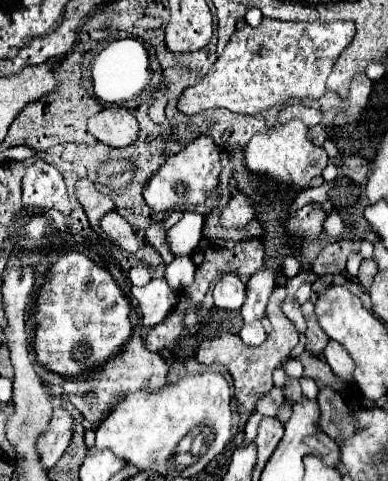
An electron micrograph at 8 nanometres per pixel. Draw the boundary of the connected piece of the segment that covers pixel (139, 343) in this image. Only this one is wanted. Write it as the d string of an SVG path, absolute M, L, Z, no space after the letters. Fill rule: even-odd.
M134 327L134 333L128 341L128 345L124 345L122 353L118 353L116 357L112 357L112 361L108 361L98 373L92 373L90 377L86 379L66 379L66 377L60 377L58 373L50 373L46 371L42 365L34 363L34 369L36 373L40 375L40 379L48 385L58 385L68 397L70 401L78 407L78 411L90 421L90 423L98 423L106 417L106 413L120 401L124 399L124 395L132 393L132 391L138 391L138 389L162 389L168 381L166 381L166 373L168 373L168 365L166 361L158 355L158 353L152 353L148 351L148 347L144 345L144 339L142 339L142 331L140 327ZM86 395L92 395L94 397L94 405L88 405L84 401Z

